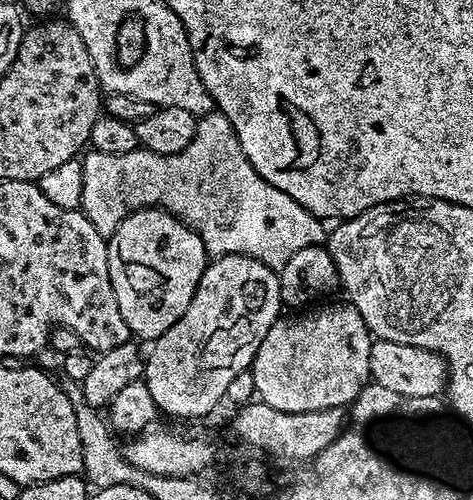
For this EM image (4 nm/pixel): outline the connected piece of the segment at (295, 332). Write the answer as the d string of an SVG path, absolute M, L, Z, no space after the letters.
M350 304L343 305L328 306L317 314L304 312L301 318L276 319L250 367L259 401L270 404L278 412L318 412L335 406L344 408L355 402L370 382L370 348L374 339L359 312Z

